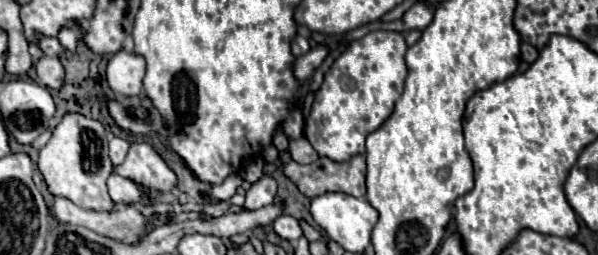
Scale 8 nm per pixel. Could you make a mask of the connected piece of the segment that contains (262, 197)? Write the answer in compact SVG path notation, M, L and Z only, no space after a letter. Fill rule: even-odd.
M270 175L260 177L256 183L250 185L250 189L246 191L246 203L244 209L262 209L266 205L272 205L274 197L276 197L276 181Z

